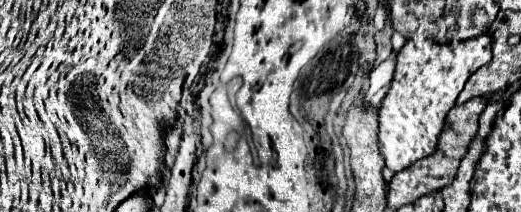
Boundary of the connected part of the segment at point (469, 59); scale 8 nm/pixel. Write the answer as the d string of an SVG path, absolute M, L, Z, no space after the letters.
M415 32L415 38L409 38L405 46L397 54L397 70L395 78L391 82L391 88L379 108L379 152L385 158L385 164L391 172L401 172L409 168L413 162L431 156L437 150L437 140L445 124L447 112L455 106L455 100L459 92L463 90L469 76L485 66L491 60L491 38L487 34L481 34L477 38L465 40L465 42L447 42L437 44L435 40L429 40L425 34Z

